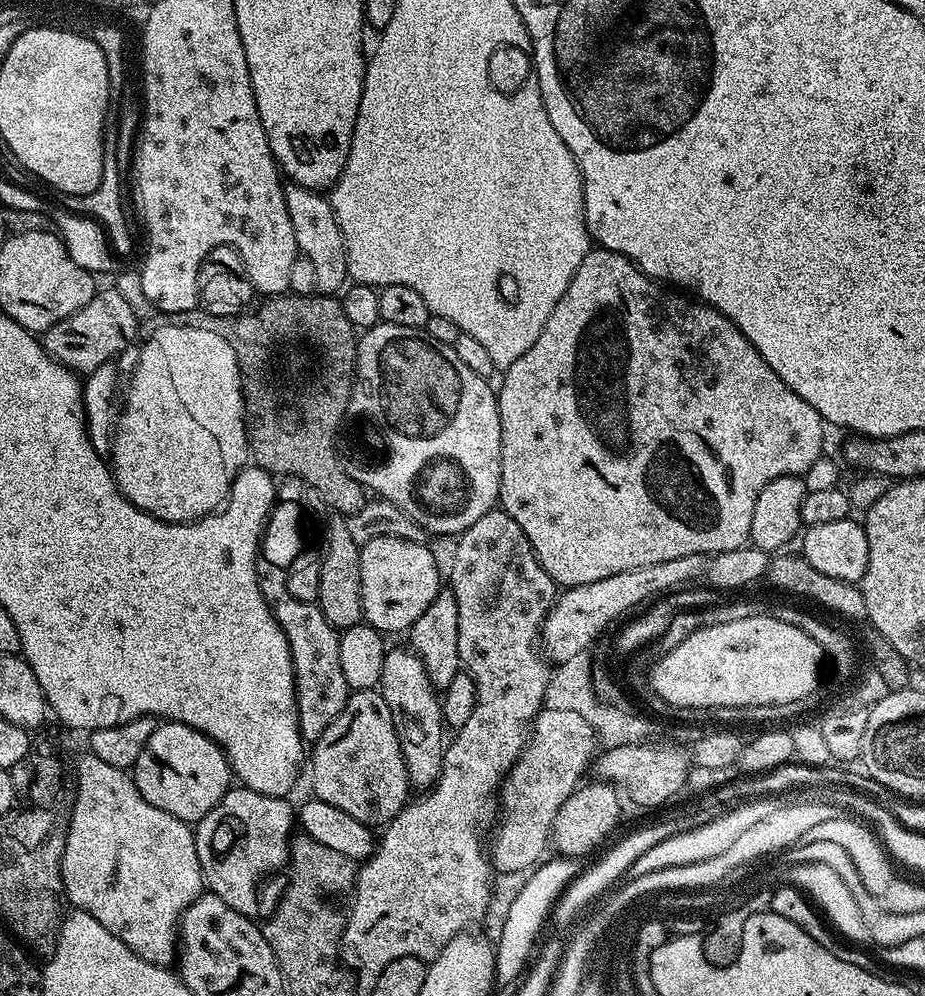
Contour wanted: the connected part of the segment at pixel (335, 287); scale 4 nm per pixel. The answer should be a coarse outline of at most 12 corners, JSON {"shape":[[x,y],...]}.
{"shape":[[295,182],[284,197],[297,249],[319,295],[349,275],[345,240],[323,191]]}

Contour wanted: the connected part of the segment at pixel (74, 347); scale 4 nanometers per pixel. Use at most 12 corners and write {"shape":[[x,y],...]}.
{"shape":[[115,286],[42,333],[45,352],[87,374],[136,336]]}

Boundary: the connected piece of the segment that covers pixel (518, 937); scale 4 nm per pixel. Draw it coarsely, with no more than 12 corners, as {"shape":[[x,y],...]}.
{"shape":[[579,859],[531,869],[494,950],[531,961],[536,935],[581,875]]}

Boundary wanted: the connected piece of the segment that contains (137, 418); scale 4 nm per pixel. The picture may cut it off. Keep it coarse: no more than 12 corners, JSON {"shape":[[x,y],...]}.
{"shape":[[140,348],[110,467],[167,524],[211,516],[248,436],[182,408],[166,348]]}

